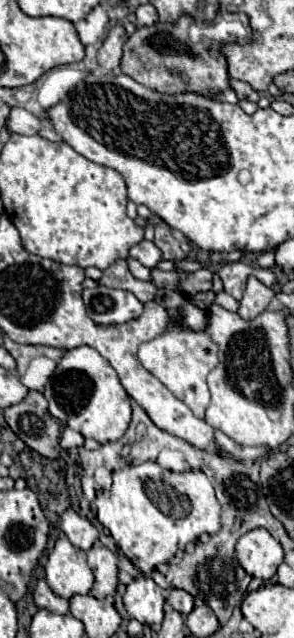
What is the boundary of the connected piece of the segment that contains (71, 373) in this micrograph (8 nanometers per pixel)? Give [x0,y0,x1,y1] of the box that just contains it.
[43,346,131,444]

